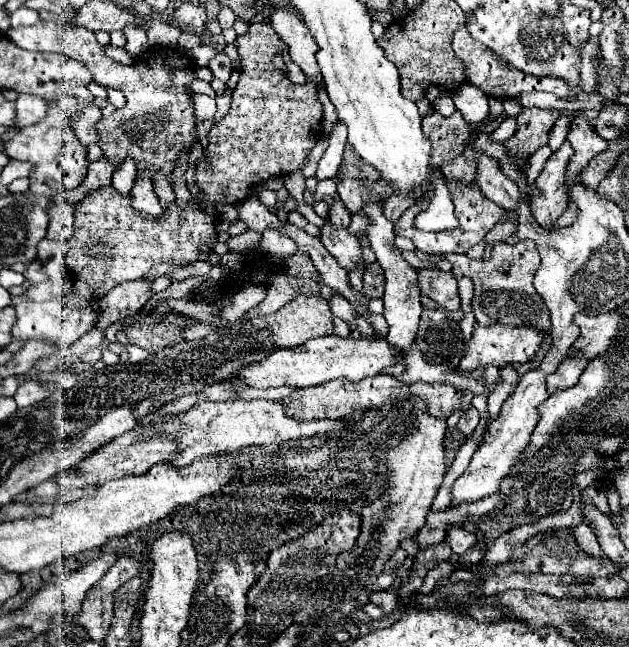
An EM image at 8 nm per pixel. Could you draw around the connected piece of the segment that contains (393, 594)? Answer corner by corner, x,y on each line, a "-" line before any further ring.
389,588
389,590
381,590
381,592
373,592
373,594
371,594
371,602
377,604
383,612
387,610
387,614
397,612
397,604
395,604
395,600
397,600
397,590
393,590
393,588

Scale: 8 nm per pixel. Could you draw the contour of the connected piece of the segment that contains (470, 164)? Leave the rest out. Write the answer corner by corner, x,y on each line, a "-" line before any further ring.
457,156
455,160
449,160
441,166
441,172
445,178
449,180
461,180
461,182
467,182
471,184
475,180
475,172
477,172
477,166
475,162
469,158
469,156

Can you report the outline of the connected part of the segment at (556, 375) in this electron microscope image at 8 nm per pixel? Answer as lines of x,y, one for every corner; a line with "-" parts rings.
581,354
575,358
565,358
561,362
561,366
557,368
557,372
553,372
547,378
547,392
557,394
559,390
567,390
567,388
575,386
581,372
585,370
585,366
587,366
587,360

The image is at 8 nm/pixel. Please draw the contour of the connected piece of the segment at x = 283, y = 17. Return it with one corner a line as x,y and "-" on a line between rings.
279,8
271,16
271,26
281,36
281,40
289,46
291,60
301,68
305,78
313,80
319,88
321,74
319,74
317,60
315,60
319,46
317,46
315,38
309,34
309,30
303,24
303,20
299,18
299,14
295,14
293,10
287,10
287,8

